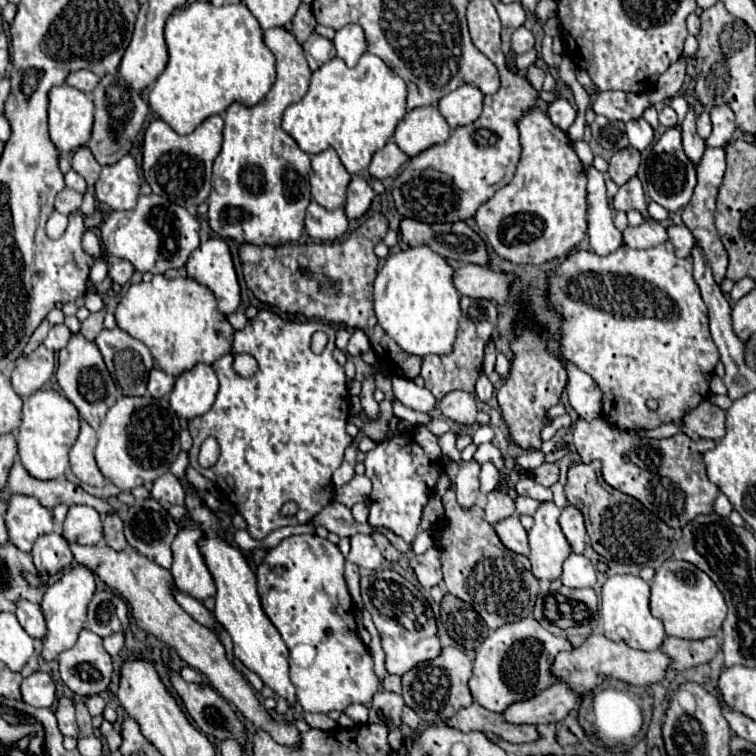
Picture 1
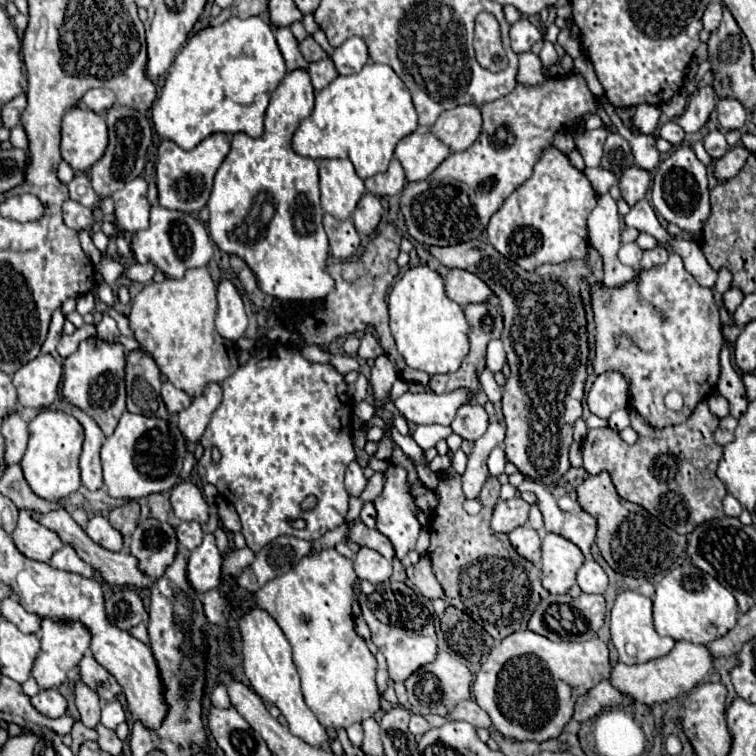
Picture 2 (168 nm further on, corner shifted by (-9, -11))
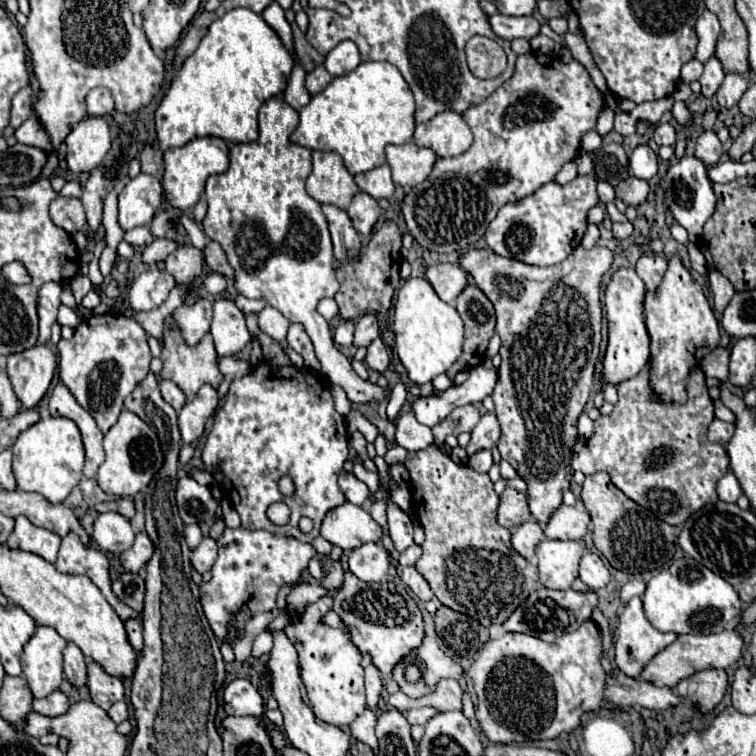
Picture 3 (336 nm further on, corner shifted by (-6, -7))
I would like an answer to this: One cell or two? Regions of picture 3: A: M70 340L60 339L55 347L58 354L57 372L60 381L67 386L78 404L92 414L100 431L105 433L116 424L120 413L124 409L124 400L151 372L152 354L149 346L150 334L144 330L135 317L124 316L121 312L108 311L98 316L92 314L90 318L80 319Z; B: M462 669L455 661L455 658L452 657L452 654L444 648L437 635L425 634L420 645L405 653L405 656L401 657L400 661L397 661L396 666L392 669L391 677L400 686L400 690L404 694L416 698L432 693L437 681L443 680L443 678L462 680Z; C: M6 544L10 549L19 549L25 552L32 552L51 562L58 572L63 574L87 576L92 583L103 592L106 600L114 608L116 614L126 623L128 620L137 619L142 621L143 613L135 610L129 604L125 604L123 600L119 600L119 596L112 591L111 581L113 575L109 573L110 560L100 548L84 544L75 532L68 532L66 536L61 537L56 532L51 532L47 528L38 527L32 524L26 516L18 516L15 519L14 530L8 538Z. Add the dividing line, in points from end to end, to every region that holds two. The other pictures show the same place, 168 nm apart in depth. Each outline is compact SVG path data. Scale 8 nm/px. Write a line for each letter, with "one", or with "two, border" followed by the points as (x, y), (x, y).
A: one
B: one
C: two, border (61, 537), (56, 559), (52, 564)

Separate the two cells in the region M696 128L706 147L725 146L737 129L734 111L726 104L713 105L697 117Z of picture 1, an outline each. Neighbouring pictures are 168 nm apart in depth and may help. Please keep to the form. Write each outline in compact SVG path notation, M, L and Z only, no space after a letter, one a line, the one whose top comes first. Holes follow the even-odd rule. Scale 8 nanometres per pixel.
M713 105L708 109L712 123L712 133L708 139L705 139L706 147L722 147L729 143L737 129L735 123L735 114L731 107L722 105Z
M708 111L697 117L696 128L702 140L708 139L712 133L711 117Z

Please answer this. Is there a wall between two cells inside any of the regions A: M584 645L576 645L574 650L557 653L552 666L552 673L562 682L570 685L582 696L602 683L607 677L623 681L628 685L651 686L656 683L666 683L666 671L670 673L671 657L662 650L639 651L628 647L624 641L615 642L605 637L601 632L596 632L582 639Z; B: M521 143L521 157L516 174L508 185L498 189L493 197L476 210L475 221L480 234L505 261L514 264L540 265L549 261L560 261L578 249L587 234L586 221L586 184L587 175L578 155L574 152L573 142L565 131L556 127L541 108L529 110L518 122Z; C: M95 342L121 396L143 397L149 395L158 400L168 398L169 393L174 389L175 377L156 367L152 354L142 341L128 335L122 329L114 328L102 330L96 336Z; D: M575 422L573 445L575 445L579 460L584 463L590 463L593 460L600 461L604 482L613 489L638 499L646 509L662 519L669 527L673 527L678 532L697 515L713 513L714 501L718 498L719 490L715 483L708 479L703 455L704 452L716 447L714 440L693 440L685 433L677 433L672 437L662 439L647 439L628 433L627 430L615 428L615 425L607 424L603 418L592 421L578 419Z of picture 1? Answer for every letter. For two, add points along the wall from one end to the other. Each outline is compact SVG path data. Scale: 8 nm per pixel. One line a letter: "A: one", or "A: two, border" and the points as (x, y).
A: one
B: one
C: two, border (155, 367), (148, 374), (146, 382), (146, 392), (148, 394)
D: one

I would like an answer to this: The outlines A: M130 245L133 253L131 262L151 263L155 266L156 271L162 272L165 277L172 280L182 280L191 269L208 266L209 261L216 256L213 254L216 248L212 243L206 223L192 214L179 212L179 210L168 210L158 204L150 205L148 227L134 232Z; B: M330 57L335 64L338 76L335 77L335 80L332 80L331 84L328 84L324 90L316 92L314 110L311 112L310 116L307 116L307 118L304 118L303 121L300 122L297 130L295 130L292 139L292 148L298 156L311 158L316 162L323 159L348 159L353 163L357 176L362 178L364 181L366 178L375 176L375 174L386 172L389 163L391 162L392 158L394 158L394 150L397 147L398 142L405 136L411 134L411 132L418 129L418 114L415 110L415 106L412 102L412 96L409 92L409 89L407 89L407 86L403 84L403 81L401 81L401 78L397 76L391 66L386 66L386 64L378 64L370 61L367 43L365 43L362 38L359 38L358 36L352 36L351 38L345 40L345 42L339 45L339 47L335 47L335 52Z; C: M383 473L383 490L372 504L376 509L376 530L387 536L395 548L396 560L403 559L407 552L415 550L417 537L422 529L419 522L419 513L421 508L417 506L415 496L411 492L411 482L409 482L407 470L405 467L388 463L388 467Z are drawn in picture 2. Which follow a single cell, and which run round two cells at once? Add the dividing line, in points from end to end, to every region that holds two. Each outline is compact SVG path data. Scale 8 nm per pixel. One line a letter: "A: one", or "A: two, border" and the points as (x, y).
A: one
B: two, border (370, 61), (354, 73), (338, 75)
C: one

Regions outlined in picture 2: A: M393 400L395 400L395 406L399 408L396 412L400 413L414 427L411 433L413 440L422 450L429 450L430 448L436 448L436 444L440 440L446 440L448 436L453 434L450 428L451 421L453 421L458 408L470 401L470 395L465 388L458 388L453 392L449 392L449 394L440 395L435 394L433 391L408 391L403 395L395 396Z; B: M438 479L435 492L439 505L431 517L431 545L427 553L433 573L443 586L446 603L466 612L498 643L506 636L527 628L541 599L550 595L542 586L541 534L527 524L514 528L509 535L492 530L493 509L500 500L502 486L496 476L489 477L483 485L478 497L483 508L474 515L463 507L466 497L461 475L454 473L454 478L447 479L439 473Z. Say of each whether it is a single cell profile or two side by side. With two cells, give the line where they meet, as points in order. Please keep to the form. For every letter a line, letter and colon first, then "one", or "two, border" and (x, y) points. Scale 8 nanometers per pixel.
A: two, border (449, 426), (431, 423), (417, 424), (414, 427)
B: two, border (508, 535), (507, 537), (512, 547), (520, 555), (539, 567)

